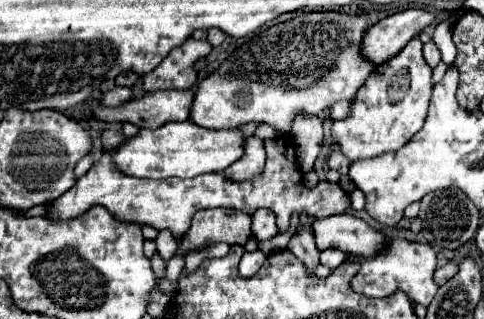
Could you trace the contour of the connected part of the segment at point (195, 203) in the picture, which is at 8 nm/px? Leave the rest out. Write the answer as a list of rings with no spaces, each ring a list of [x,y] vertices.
[[[106,129],[102,133],[102,147],[104,155],[100,161],[94,163],[94,167],[78,179],[78,183],[66,191],[62,197],[54,199],[48,207],[46,219],[50,221],[60,221],[60,219],[74,219],[82,213],[86,213],[94,205],[106,207],[114,219],[120,219],[122,223],[134,223],[134,225],[150,225],[156,231],[170,231],[176,239],[182,239],[184,233],[188,231],[190,219],[196,211],[200,209],[212,209],[212,207],[224,207],[224,209],[240,209],[244,213],[254,213],[260,207],[266,207],[276,213],[278,217],[278,229],[280,233],[288,231],[290,227],[290,215],[294,211],[298,213],[308,213],[314,215],[316,219],[330,217],[334,213],[344,213],[350,207],[348,193],[342,191],[338,183],[328,183],[322,181],[314,189],[304,187],[302,183],[302,171],[296,167],[296,153],[286,137],[278,139],[268,139],[266,143],[266,165],[264,171],[252,179],[238,181],[238,187],[232,187],[232,181],[226,179],[224,175],[208,173],[208,175],[198,175],[192,179],[138,179],[124,175],[112,161],[110,149],[120,145],[120,139],[126,135],[122,131]]]

